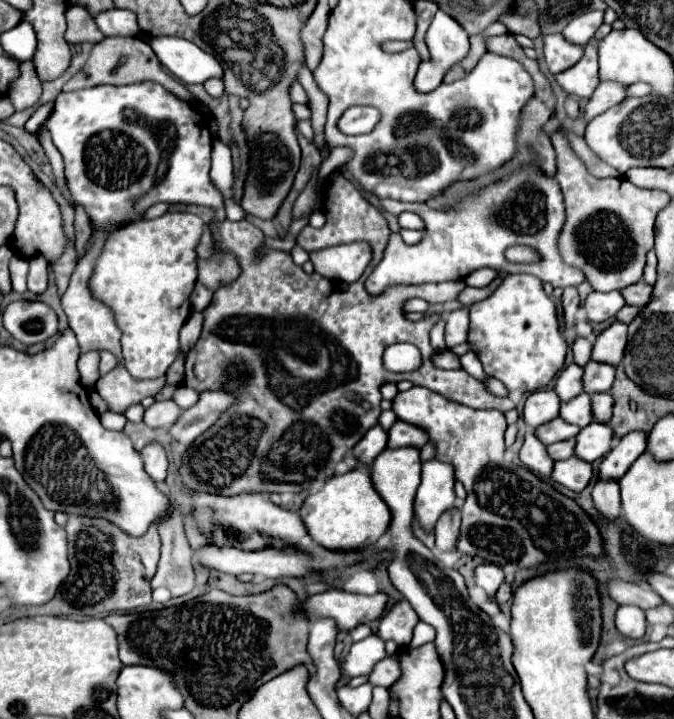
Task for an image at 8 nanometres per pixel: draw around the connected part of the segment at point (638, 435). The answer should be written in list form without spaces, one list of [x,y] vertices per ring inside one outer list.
[[[629,432],[625,434],[617,446],[603,458],[599,476],[603,480],[619,480],[629,466],[645,452],[647,432]]]

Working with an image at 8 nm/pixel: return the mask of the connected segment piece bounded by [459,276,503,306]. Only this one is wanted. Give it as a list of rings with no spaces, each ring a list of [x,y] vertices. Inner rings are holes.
[[[499,276],[499,278],[495,278],[489,286],[485,286],[485,288],[465,288],[461,294],[459,294],[459,302],[463,304],[463,306],[471,306],[471,304],[475,304],[475,302],[479,302],[479,300],[485,300],[489,294],[493,294],[495,290],[497,290],[497,286],[503,282],[503,276]]]

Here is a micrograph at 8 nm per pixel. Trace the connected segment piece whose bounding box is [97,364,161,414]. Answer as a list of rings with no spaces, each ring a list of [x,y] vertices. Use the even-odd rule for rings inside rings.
[[[123,364],[115,366],[109,374],[97,380],[97,392],[107,400],[113,412],[123,414],[131,404],[141,402],[145,396],[155,396],[161,390],[161,378],[157,380],[133,380]]]

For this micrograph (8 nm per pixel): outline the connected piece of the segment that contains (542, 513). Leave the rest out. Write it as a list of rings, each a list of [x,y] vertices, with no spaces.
[[[413,386],[407,392],[399,392],[393,400],[393,410],[397,418],[429,432],[431,440],[437,446],[437,460],[453,464],[455,478],[461,480],[467,490],[467,498],[461,508],[463,522],[461,522],[461,534],[457,540],[457,552],[479,556],[495,566],[513,564],[517,568],[537,568],[539,564],[547,564],[547,562],[565,564],[567,560],[583,558],[583,556],[589,556],[589,558],[605,556],[605,544],[603,544],[597,524],[589,518],[589,514],[575,500],[563,496],[551,484],[535,476],[533,472],[531,472],[531,482],[501,480],[501,474],[505,472],[501,466],[503,452],[505,452],[503,434],[507,428],[503,412],[495,409],[476,410],[469,406],[461,406],[423,386]]]

